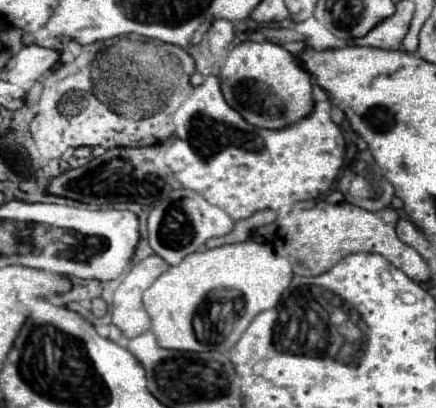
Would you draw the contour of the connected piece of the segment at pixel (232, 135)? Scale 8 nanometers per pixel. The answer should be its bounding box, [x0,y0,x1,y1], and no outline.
[166,76,344,220]

